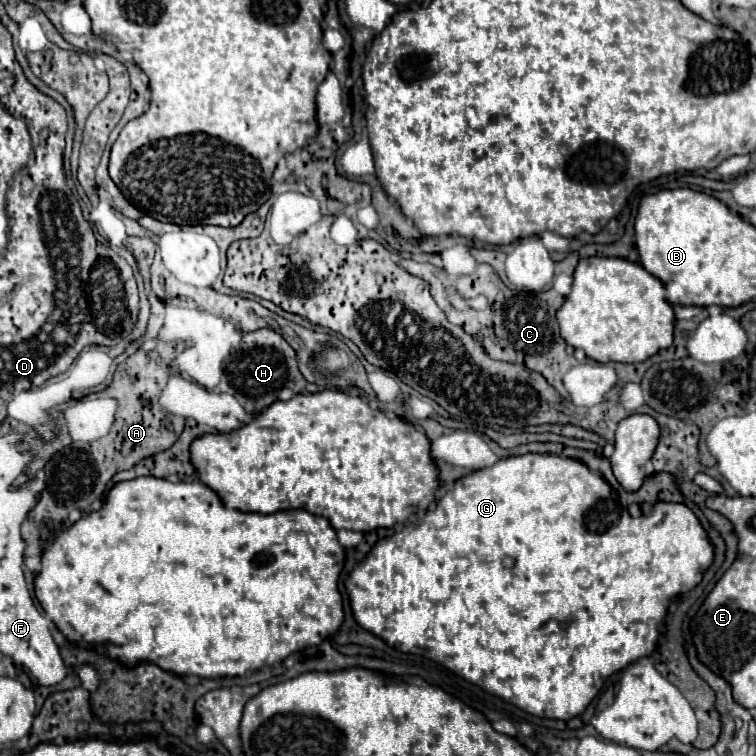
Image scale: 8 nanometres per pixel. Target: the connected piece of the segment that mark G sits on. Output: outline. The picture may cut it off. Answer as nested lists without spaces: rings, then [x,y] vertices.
[[[523,454],[499,460],[491,468],[483,468],[481,472],[471,472],[459,478],[455,488],[445,492],[445,496],[437,500],[435,508],[427,510],[423,518],[417,522],[407,522],[393,536],[379,540],[365,560],[349,572],[345,588],[349,592],[349,602],[357,624],[385,640],[389,646],[407,654],[425,656],[529,714],[571,720],[589,706],[611,674],[625,668],[625,664],[633,664],[633,660],[639,660],[641,656],[649,656],[655,650],[659,638],[657,624],[665,618],[669,600],[695,588],[711,562],[713,546],[697,516],[685,504],[659,502],[653,506],[649,516],[643,514],[641,518],[633,518],[629,510],[619,508],[611,498],[611,486],[599,474],[591,472],[583,462],[561,458],[557,454]]]

